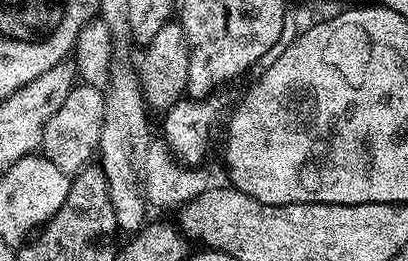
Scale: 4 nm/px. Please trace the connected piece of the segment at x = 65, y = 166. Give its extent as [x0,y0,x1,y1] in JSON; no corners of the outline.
[41,83,104,177]

